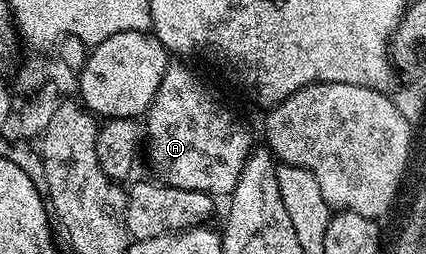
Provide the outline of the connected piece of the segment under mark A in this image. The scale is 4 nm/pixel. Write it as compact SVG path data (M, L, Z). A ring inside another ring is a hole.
M176 60L168 65L166 72L162 76L162 84L158 86L158 92L154 96L154 100L150 104L146 115L146 154L148 150L148 162L152 165L152 170L159 181L164 182L167 186L173 186L174 188L186 188L187 190L197 190L203 194L211 194L213 196L231 195L233 188L238 184L238 176L242 176L242 168L246 164L246 160L252 154L254 149L254 143L252 143L252 134L248 131L248 126L231 110L228 106L223 106L210 91L204 87L204 82L191 70L188 66L183 66L183 61Z

